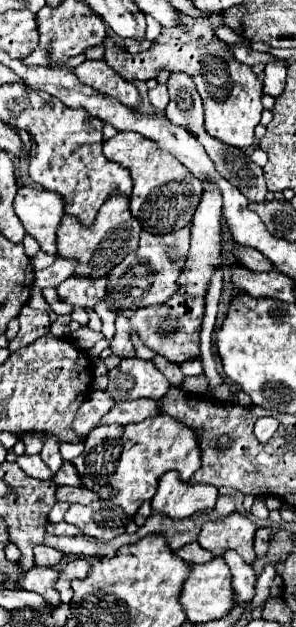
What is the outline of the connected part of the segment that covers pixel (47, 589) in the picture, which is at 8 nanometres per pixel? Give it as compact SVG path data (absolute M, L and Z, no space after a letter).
M35 566L19 580L19 586L23 586L25 590L41 594L43 598L47 598L49 604L59 606L61 604L59 592L55 590L57 580L59 580L59 570L57 568L39 568L39 566Z

